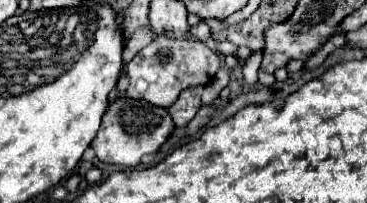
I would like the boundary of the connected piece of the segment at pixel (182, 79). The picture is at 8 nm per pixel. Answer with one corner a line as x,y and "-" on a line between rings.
158,35
128,63
128,97
144,99
156,107
168,109
184,89
210,83
218,67
220,57
206,43
198,39
170,39

